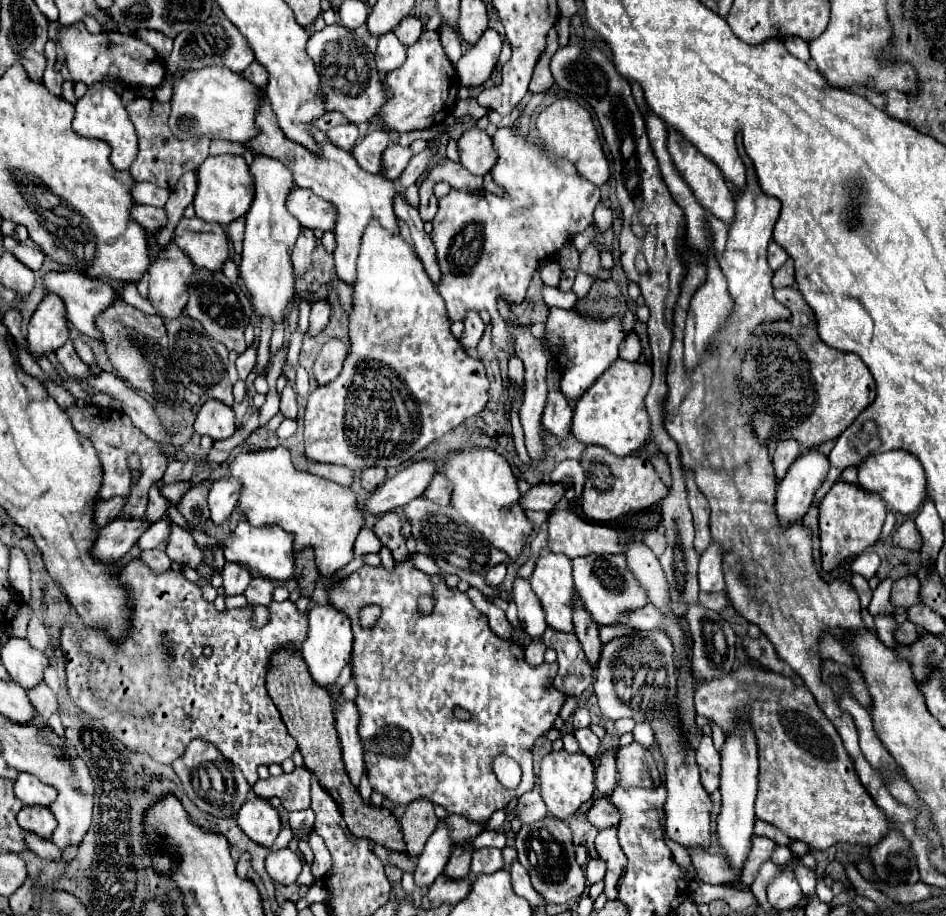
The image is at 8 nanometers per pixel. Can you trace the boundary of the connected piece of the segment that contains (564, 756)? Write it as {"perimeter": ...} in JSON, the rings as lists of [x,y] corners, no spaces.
{"perimeter":[[[564,749],[552,751],[540,763],[538,787],[550,815],[558,819],[568,819],[578,811],[580,805],[590,801],[594,795],[594,763],[584,757],[584,753],[568,753]]]}

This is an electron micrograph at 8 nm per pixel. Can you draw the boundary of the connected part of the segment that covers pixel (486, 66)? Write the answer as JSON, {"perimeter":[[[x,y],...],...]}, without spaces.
{"perimeter":[[[494,29],[484,31],[480,41],[476,45],[472,45],[460,57],[460,61],[456,65],[460,83],[468,85],[468,87],[482,85],[490,77],[490,73],[498,61],[500,49],[502,49],[502,35]]]}

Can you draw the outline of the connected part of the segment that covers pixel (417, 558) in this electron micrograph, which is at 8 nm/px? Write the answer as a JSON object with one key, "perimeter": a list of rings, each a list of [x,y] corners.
{"perimeter":[[[414,553],[406,563],[408,563],[408,565],[412,563],[416,569],[420,569],[420,571],[424,571],[424,573],[430,573],[430,575],[440,573],[440,569],[438,569],[438,565],[434,563],[434,559],[428,557],[428,555],[422,555],[422,553]]]}

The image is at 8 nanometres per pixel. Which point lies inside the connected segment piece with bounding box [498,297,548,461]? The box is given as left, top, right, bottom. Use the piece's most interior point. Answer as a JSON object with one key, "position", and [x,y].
{"position":[529,349]}

